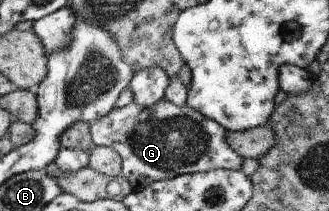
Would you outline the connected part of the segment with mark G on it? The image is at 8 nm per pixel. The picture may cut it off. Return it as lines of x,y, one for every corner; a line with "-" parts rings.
166,99
150,107
126,101
91,123
90,127
94,144
108,146
118,152
121,175
130,182
133,191
180,174
215,169
241,170
244,161
225,140
228,133
225,127
188,104
178,107

